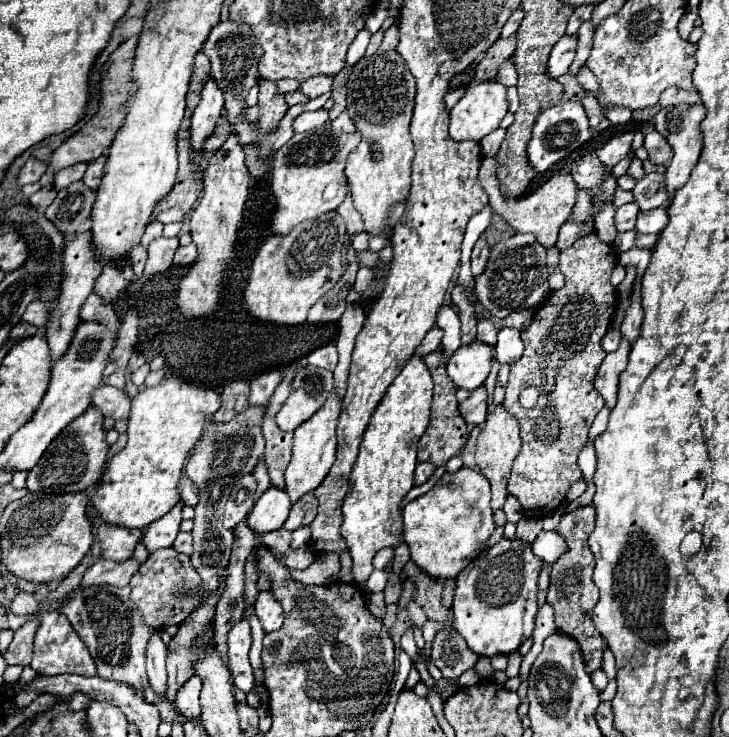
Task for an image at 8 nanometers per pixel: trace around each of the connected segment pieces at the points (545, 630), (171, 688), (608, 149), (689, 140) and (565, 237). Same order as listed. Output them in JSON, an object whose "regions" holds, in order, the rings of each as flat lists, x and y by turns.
{"regions":[[[545,604,543,608,539,608,537,612,537,618,535,618,535,630,533,630,533,646,529,650,529,654,523,658,521,662,521,670,519,670,519,678,521,680,527,680,529,676,529,668,533,664,533,660,537,658,537,654,541,652,543,648,543,640,547,634,553,634,557,632,557,626,553,622,553,608,549,604]],[[221,580,221,586,219,586,219,592,213,594,205,606,201,606,199,610,195,610,181,626,179,626,179,632,171,638,171,642,167,644,169,646,169,656,167,656,167,674,169,674,169,680,167,680,167,692,169,692,169,698,167,702,173,706,173,700,177,696,177,690,183,686,183,682,193,676,193,662,197,660,197,650,193,648,193,638,197,634,203,632,203,626,209,624,213,620,213,612,215,612,215,604,219,600,219,594,223,590,223,580]],[[625,132,625,134,619,134,619,136,611,138,601,150,597,150,597,156,599,156,601,164,613,168,619,160,623,160,629,154,631,140,633,140,633,132]],[[699,102,695,106,671,106,665,110,659,110,659,114,655,116,655,130,659,134,665,136,665,140,671,144,673,148,673,160,665,170,665,192,669,198,673,198,673,194,689,180,691,170,695,168,697,160,699,160,699,152,701,152,701,136,699,136,699,124,705,118,705,106]],[[565,222,565,224,561,226,561,230,559,230,559,240,557,240,555,248,559,248,559,252,561,252,561,250,567,250,567,248,575,242,575,238,577,238,579,234,583,234,583,230,591,230,591,232,595,232,595,226,593,226,593,224]]]}

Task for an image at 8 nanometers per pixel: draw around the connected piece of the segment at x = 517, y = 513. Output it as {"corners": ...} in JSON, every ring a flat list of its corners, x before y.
{"corners":[[508,495,503,511,506,515,506,519,508,522,513,524,517,524,517,522,523,517,523,510,517,498,514,495]]}

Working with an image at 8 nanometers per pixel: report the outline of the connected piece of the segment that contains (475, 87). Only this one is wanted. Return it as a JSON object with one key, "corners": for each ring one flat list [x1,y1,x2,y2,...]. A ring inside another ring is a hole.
{"corners":[[477,82,471,84,465,92,465,96,455,104,455,108,449,112,449,134,453,140,461,142,461,140,475,140,479,142,483,136,487,136,489,132,497,130,503,116,509,110,509,102,505,96,505,86,501,86,499,82]]}

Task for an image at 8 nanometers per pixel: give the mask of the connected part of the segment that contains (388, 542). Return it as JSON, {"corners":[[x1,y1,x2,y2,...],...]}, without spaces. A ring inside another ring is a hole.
{"corners":[[433,326,415,354,405,362,401,374,391,382,385,396,371,414,369,426,363,434,357,462,353,464,349,476,349,490,343,500,343,524,341,536,353,558,351,576,357,584,365,582,373,572,373,556,385,546,397,546,403,532,403,520,399,512,399,502,413,488,413,470,417,464,417,442,427,428,429,408,433,396,433,380,429,368,425,366,425,356,435,352,441,344,443,330]]}

